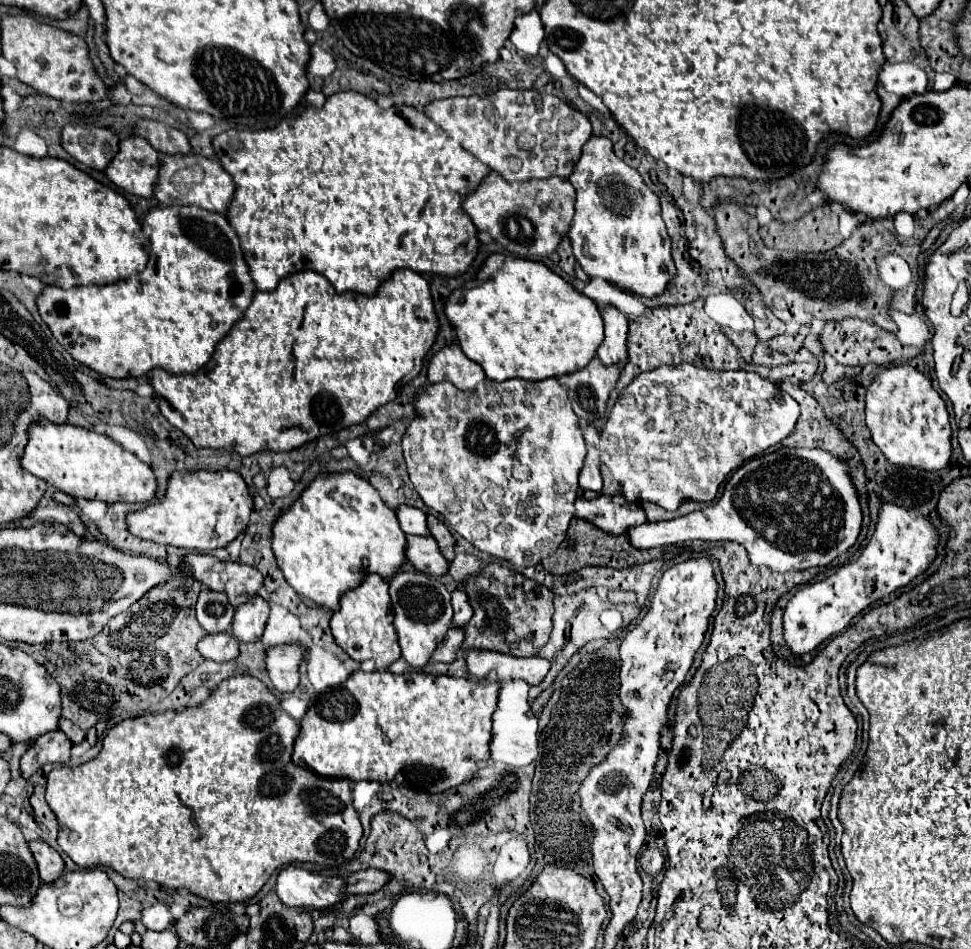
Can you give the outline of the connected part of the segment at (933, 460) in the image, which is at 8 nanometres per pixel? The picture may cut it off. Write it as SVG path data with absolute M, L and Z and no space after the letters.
M910 365L888 367L874 377L874 381L866 389L866 425L872 433L872 441L894 465L912 465L926 471L938 471L938 469L944 469L950 461L952 429L948 421L946 403L938 395L938 391L932 387L930 379L916 367L910 367Z

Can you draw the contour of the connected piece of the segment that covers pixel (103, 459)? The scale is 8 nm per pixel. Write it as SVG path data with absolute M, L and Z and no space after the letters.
M40 419L28 427L28 443L20 457L20 467L48 485L76 499L100 499L104 503L148 503L156 493L152 469L116 441L92 429L72 423L48 423Z

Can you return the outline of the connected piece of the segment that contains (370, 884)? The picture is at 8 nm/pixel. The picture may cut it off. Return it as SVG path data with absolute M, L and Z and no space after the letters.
M364 869L358 873L350 873L348 877L344 877L346 889L344 895L360 895L360 893L374 893L378 889L382 889L382 885L388 881L388 873L380 871L380 869Z

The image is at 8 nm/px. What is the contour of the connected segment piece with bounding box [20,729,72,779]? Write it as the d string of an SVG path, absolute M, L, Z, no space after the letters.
M60 729L38 737L20 759L20 775L24 779L32 777L44 763L68 763L70 747L72 743Z

